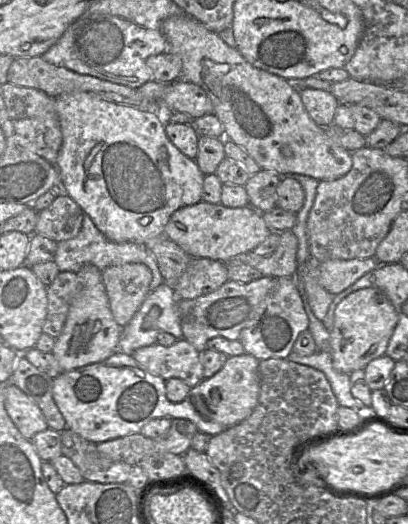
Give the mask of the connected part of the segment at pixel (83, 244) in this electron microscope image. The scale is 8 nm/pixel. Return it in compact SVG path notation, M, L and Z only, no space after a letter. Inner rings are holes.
M85 213L79 234L75 238L58 242L53 260L60 271L70 271L74 273L79 272L83 266L88 264L92 264L103 271L111 266L127 263L141 263L146 265L152 273L150 292L154 291L159 285L164 283L157 261L154 255L145 247L145 244L131 242L116 243L109 240Z

